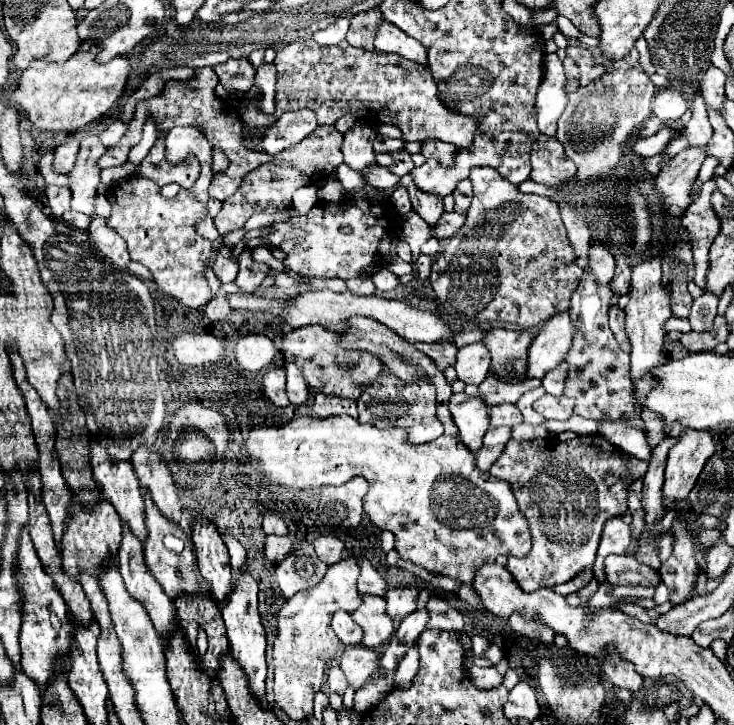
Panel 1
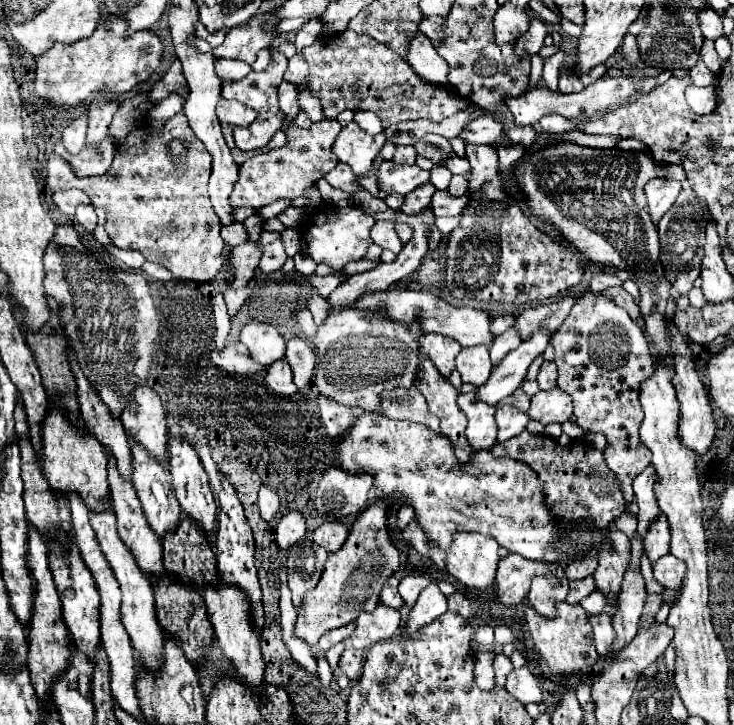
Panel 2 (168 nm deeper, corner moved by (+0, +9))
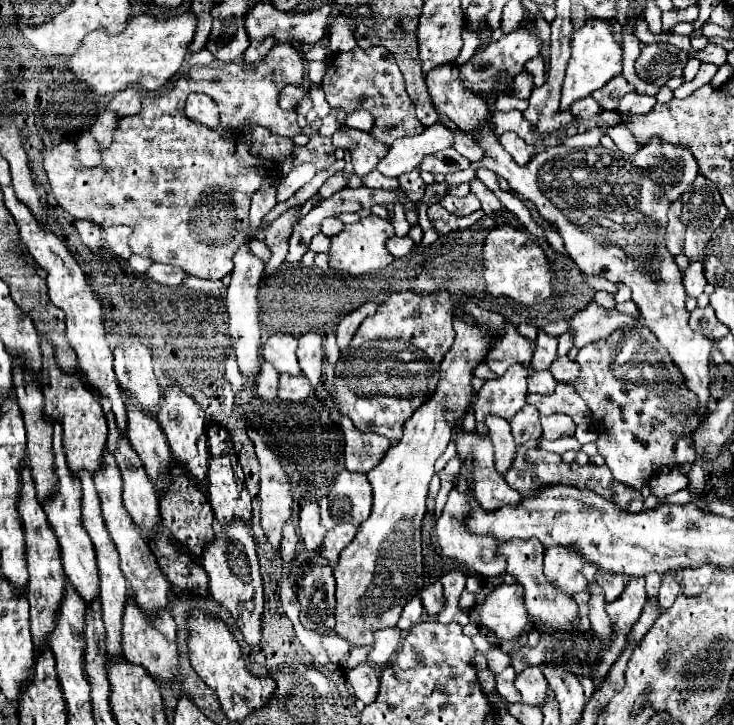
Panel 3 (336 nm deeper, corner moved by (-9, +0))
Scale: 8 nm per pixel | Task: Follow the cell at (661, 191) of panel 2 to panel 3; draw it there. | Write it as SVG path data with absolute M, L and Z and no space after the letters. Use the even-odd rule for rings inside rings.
M675 200L669 208L669 224L665 232L665 246L673 256L679 256L683 250L683 240L685 240L685 226L679 220L681 214L681 200Z

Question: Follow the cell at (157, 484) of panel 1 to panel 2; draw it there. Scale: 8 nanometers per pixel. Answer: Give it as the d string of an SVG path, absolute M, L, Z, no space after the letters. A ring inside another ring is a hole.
M138 385L134 391L134 401L122 411L120 421L132 441L144 445L144 449L148 449L160 465L168 463L166 409L152 389Z

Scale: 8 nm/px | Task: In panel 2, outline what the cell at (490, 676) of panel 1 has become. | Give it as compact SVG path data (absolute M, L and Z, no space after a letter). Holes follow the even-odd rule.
M498 653L498 655L496 655L496 659L494 659L494 673L496 673L496 685L500 685L500 687L502 687L510 671L512 671L512 663L510 663L510 659L508 659L506 655Z

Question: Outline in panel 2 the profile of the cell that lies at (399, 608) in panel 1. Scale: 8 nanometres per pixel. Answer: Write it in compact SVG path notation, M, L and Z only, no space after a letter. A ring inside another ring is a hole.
M409 575L404 577L398 585L398 593L400 597L404 599L404 605L406 607L414 607L420 591L431 583L431 579L427 575Z

